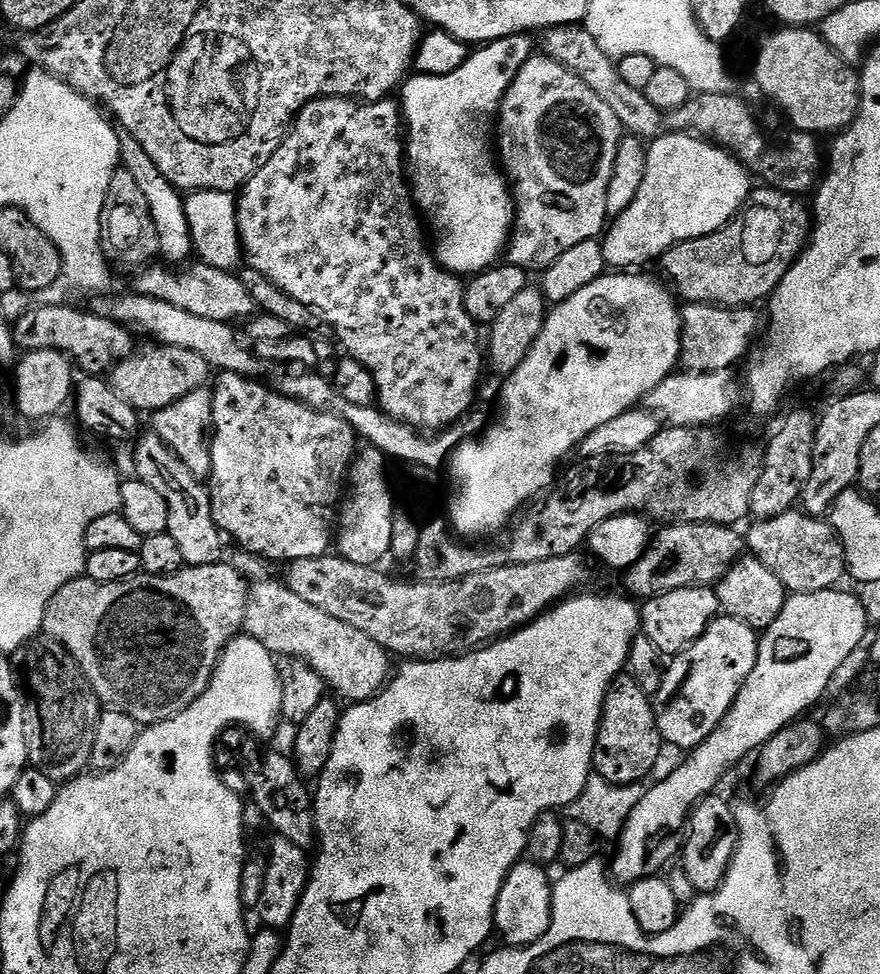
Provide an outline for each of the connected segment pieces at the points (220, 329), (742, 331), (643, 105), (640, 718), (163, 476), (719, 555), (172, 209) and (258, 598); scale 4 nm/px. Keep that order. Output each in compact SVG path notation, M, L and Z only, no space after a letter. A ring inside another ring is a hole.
M127 295L121 300L110 301L102 308L103 315L137 333L149 332L156 344L182 346L182 350L194 350L194 354L206 358L209 369L233 372L239 376L266 378L267 383L283 396L301 400L308 407L319 408L322 412L342 414L345 422L356 431L357 437L365 445L376 448L392 460L405 460L408 466L418 465L440 470L465 440L481 435L486 427L486 420L469 414L463 420L457 420L450 428L437 431L435 434L425 434L421 429L412 428L408 424L403 424L401 420L390 418L385 412L380 411L379 407L350 406L337 394L331 379L325 378L319 371L311 372L300 360L288 360L285 364L267 364L255 352L257 349L250 346L249 341L241 333L240 337L235 332L232 324L210 322L210 318L197 318L195 314L190 314L186 310L178 310L178 306L170 306L170 302L158 302L158 298Z
M685 303L680 308L680 364L690 372L725 372L751 353L762 332L762 316L755 307L720 308L717 304Z
M567 24L566 26L549 28L543 33L543 36L543 55L549 56L551 60L562 66L566 66L566 70L570 70L578 78L582 78L582 82L586 82L586 86L590 86L590 90L594 90L594 94L598 94L598 98L602 98L602 102L606 102L606 106L610 106L610 110L614 110L614 118L618 118L621 129L629 137L639 137L644 142L651 142L658 139L659 136L667 136L670 132L687 132L693 136L711 140L713 144L718 144L721 148L731 152L745 168L751 170L755 175L757 172L764 179L761 181L765 185L778 188L782 192L811 193L821 179L822 148L820 152L820 144L816 141L819 139L813 133L793 131L792 137L785 142L784 148L771 148L767 138L764 137L763 130L760 129L759 122L756 121L755 114L752 113L751 106L746 101L739 100L739 95L736 94L696 94L682 106L678 106L678 110L663 112L658 110L658 106L654 106L654 102L645 98L642 90L634 90L634 86L629 86L622 79L617 61L611 60L606 54L606 50L602 50L602 46L598 46L598 42L594 42L594 34L590 34L587 28L580 24Z
M627 674L617 676L606 694L604 713L600 719L598 738L592 755L595 775L614 784L639 784L656 768L660 760L660 748L665 742L660 737L653 697L638 686L634 677Z
M153 432L143 433L134 444L135 477L151 486L163 499L169 511L167 532L181 548L187 567L214 565L223 561L221 548L224 542L217 524L213 520L212 500L208 489L194 478L182 460ZM146 434L146 435L145 435Z
M669 523L660 533L651 537L637 564L623 573L627 595L641 601L654 598L658 594L666 594L670 590L682 590L682 586L715 586L720 579L733 568L737 560L746 552L746 540L736 533L735 527L726 524L678 524Z
M121 131L120 137L120 162L123 171L129 172L146 197L146 203L150 206L150 218L154 218L154 230L158 230L158 246L160 247L159 259L172 266L184 266L193 259L192 231L188 215L184 209L186 203L181 189L172 185L168 179L154 166L154 161L146 150L142 150L142 142L134 138L129 132Z
M260 580L253 581L249 585L247 614L244 619L245 631L247 635L262 642L273 655L282 658L295 658L306 663L309 668L315 670L325 682L325 685L340 694L347 703L360 703L372 700L391 679L392 662L390 654L384 648L378 646L372 638L366 636L360 630L349 626L346 622L341 622L338 618L333 618L326 614L324 610L319 610L316 606L311 606L310 602L305 602L298 594L286 587L283 581Z

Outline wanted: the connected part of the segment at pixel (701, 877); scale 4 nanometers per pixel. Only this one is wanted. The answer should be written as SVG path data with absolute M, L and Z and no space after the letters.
M720 794L704 797L688 817L686 835L682 840L683 870L689 875L697 893L714 892L726 878L728 868L736 854L740 831L736 825L733 805L727 804Z

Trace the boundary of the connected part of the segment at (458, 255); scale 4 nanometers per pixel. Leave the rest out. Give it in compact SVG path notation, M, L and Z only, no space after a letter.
M517 34L515 36L507 36L501 40L492 40L486 45L477 47L469 55L468 60L462 62L462 66L458 66L458 70L454 70L454 74L442 74L441 76L422 76L416 74L411 78L405 79L402 87L399 89L398 103L402 109L403 123L406 125L406 172L410 177L410 191L417 209L423 213L426 220L426 215L428 215L429 221L427 220L427 223L430 225L431 235L432 232L436 235L436 244L434 240L434 255L441 268L445 268L447 272L455 272L457 274L482 272L486 268L493 267L501 259L502 253L508 247L514 219L512 189L502 171L501 165L498 163L497 157L494 155L493 137L491 140L488 135L491 132L493 135L494 121L497 119L500 111L500 103L504 100L504 95L508 93L508 87L514 82L518 70L522 70L524 63L532 59L534 55L532 40L533 37L528 34Z

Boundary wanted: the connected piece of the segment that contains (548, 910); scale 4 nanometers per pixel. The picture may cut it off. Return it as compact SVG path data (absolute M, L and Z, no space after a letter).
M524 858L515 864L498 894L498 902L494 906L492 923L497 937L507 947L528 948L536 944L550 930L552 921L552 892L553 881L548 881L547 867L533 864L531 860Z

